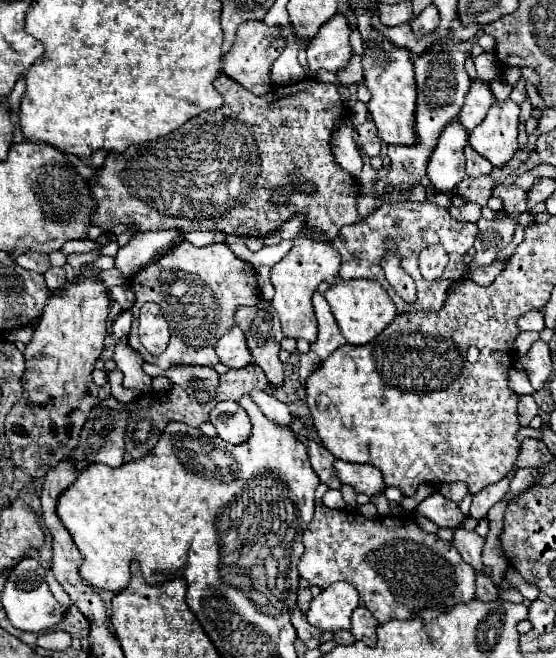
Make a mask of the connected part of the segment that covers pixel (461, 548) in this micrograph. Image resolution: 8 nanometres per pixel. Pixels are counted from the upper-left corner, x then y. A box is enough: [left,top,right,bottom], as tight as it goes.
[454,528,484,574]

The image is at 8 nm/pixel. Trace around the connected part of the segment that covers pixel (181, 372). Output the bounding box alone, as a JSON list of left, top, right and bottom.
[144,362,218,400]

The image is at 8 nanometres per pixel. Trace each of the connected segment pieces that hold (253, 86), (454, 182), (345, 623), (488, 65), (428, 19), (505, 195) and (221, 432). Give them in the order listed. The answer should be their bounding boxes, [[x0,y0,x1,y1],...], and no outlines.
[[220,22,286,96],[426,122,468,194],[308,584,360,630],[474,52,500,80],[410,4,440,38],[492,185,527,219],[210,402,250,444]]

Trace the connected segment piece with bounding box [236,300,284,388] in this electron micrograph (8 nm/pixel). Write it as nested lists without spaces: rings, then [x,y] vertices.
[[[260,300],[256,308],[238,308],[236,324],[246,336],[252,362],[264,370],[268,386],[280,388],[284,384],[284,368],[278,358],[278,352],[284,334],[272,304]]]

